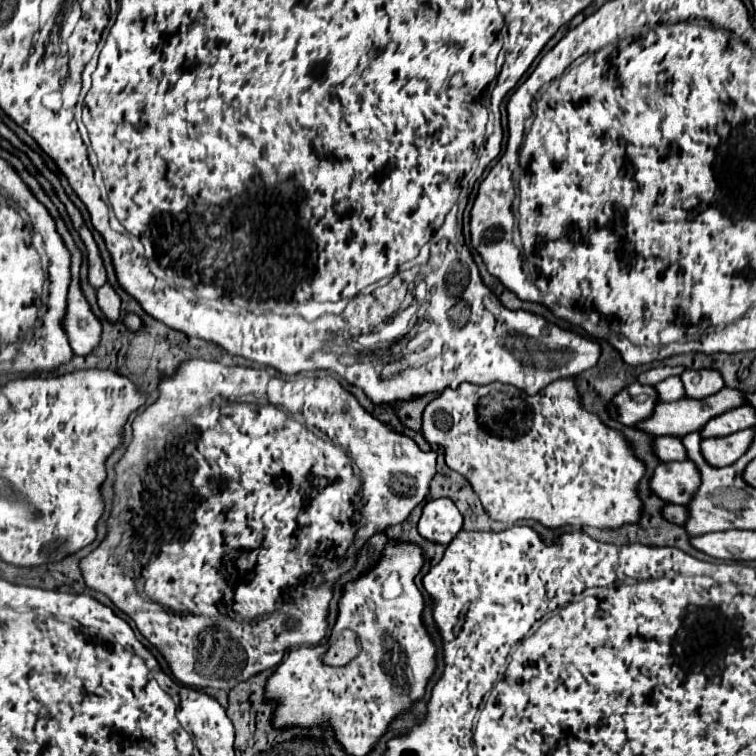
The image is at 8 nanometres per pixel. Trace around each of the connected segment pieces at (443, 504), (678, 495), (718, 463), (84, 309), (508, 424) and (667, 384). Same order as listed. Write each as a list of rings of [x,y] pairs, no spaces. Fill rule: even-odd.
[[[435,499],[423,507],[423,515],[419,519],[419,533],[433,541],[449,545],[455,535],[461,531],[463,515],[455,507],[451,499]]]
[[[677,461],[657,465],[651,475],[649,489],[665,503],[687,505],[699,483],[699,471],[691,461]]]
[[[743,429],[739,433],[727,435],[727,437],[715,437],[715,439],[703,439],[703,459],[711,463],[713,467],[727,467],[735,463],[751,445],[755,429]]]
[[[65,223],[57,229],[57,233],[63,237],[63,243],[67,243],[67,249],[71,253],[71,283],[67,291],[67,317],[63,317],[63,329],[67,329],[69,345],[75,355],[89,355],[101,339],[101,323],[93,315],[87,299],[83,297],[79,289],[79,265],[81,265],[81,251],[73,243]]]
[[[573,379],[550,383],[533,397],[517,393],[503,383],[481,387],[463,383],[457,389],[445,389],[439,399],[427,405],[421,431],[427,443],[443,447],[445,463],[471,483],[495,521],[537,519],[551,529],[563,525],[617,529],[625,523],[637,523],[641,517],[637,483],[645,475],[645,465],[633,455],[629,441],[619,431],[607,429],[597,415],[581,409]]]
[[[667,377],[665,381],[655,385],[655,391],[657,391],[657,401],[677,401],[685,395],[679,377]]]

